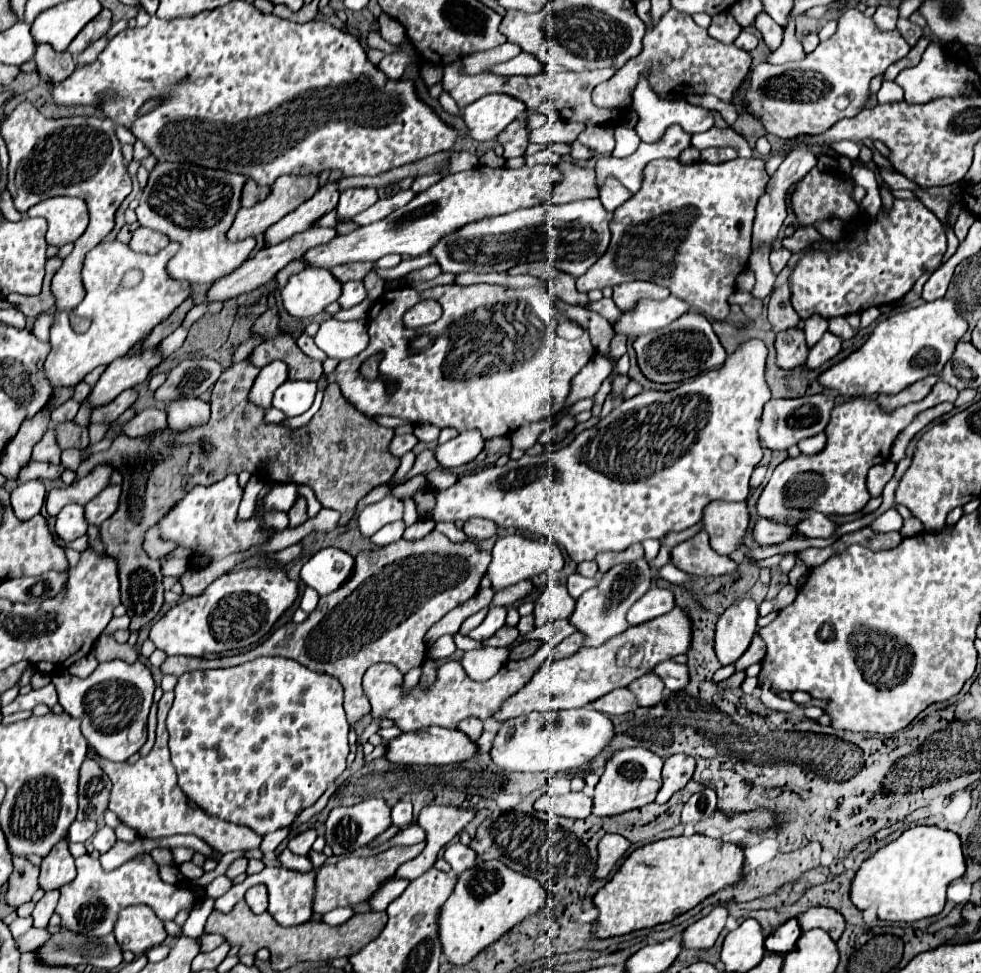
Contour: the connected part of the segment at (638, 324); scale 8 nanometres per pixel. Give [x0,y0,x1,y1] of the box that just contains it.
[615,295,691,337]

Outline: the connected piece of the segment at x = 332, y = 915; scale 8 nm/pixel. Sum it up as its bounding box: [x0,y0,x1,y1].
[321,907,353,925]

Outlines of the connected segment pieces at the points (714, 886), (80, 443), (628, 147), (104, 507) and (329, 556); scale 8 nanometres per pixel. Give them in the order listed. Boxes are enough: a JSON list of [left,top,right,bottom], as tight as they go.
[[593,835,743,937],[56,422,89,450],[611,125,641,155],[85,485,121,527],[301,547,353,595]]

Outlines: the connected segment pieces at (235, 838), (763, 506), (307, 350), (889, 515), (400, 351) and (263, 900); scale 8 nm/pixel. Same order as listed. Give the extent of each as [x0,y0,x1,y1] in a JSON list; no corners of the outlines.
[[87,691,261,855],[757,379,957,527],[295,333,327,361],[871,509,903,533],[325,285,593,439],[245,885,267,913]]

